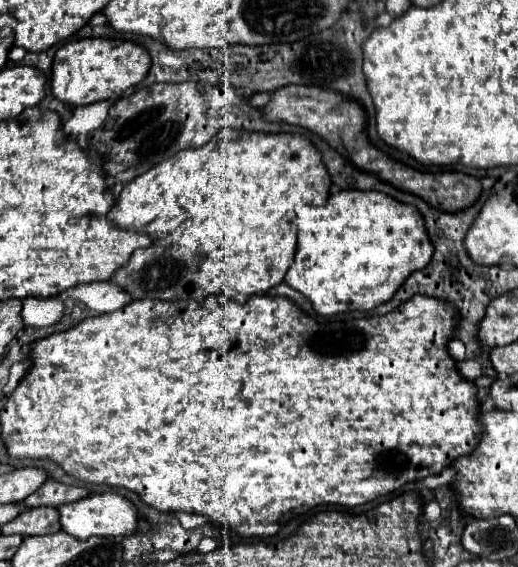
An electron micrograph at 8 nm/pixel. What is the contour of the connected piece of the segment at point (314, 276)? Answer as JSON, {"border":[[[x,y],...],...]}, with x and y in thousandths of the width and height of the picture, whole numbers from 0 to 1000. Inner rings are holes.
{"border":[[[658,335],[624,363],[593,363],[569,381],[573,444],[550,501],[581,515],[616,557],[712,547],[747,533],[801,476],[824,469],[836,434],[813,377],[724,335]]]}

